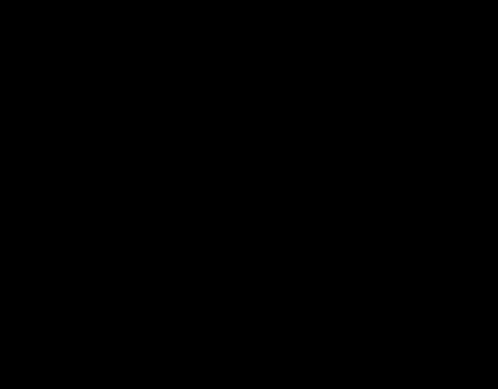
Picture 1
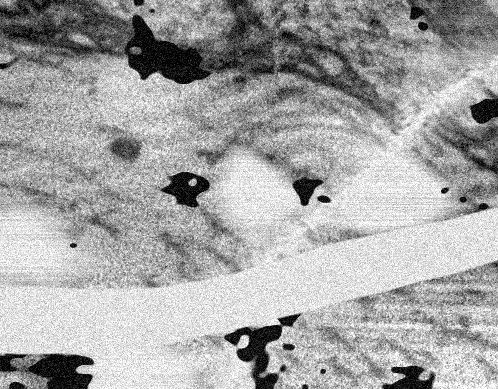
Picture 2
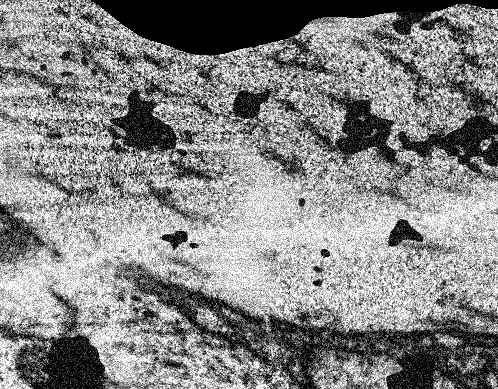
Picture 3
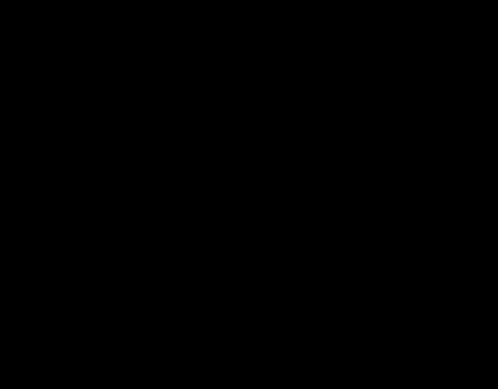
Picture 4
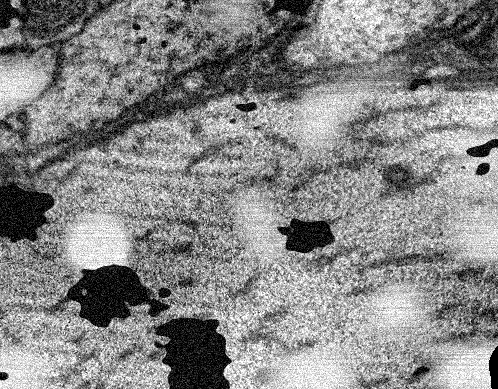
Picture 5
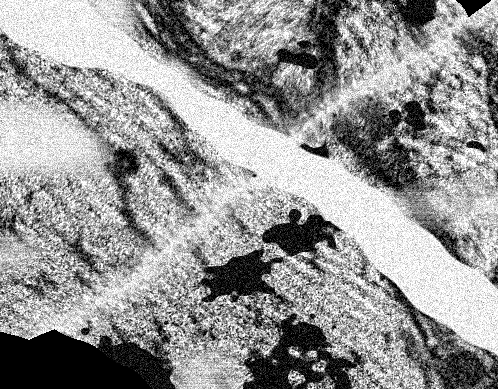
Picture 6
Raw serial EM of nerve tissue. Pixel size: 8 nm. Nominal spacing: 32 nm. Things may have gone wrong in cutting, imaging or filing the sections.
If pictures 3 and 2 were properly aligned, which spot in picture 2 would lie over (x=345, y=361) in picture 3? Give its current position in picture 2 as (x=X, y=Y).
(x=200, y=39)

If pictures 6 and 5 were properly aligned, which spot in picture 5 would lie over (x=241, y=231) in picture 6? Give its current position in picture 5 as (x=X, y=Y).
(x=257, y=188)

